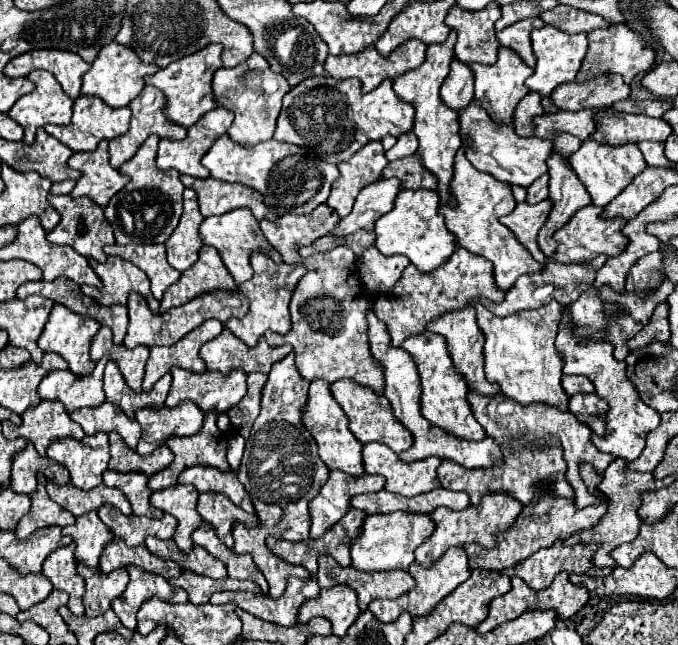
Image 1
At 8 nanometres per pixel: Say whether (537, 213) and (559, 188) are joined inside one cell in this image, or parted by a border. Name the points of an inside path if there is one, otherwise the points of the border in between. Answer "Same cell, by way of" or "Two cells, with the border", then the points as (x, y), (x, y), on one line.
Two cells, with the border (545, 258), (545, 254), (538, 246), (537, 237), (548, 219), (550, 210), (552, 210), (553, 202), (549, 199)

